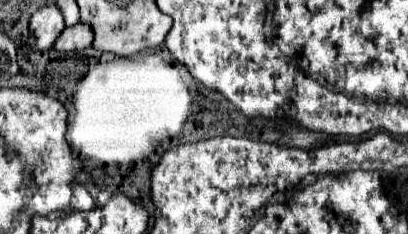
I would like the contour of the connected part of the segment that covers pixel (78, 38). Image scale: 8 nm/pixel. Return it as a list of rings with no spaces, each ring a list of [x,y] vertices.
[[[78,23],[76,27],[68,27],[62,31],[62,35],[54,43],[54,49],[58,53],[74,53],[90,45],[92,45],[92,29],[84,27],[84,23]]]

